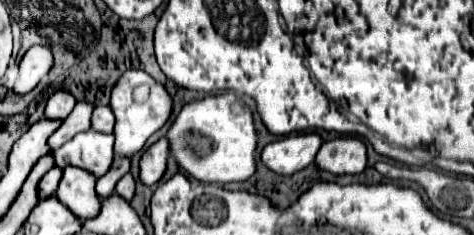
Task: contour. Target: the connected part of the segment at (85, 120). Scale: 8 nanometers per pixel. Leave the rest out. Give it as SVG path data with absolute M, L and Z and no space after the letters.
M77 102L73 112L63 120L63 124L59 126L59 130L55 130L51 134L51 138L47 140L49 144L49 152L53 154L61 144L69 142L73 136L77 136L79 132L85 132L91 128L91 112L93 112L93 104L87 102Z

